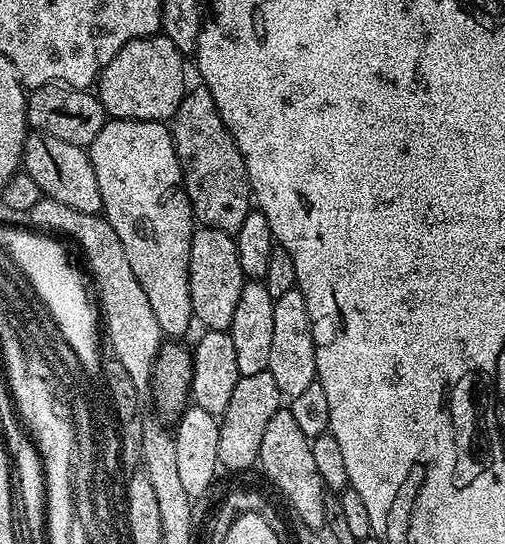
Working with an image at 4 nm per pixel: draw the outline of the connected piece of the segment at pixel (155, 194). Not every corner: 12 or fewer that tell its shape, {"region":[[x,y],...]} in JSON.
{"region":[[105,120],[102,213],[161,334],[194,325],[192,204],[171,128]]}

